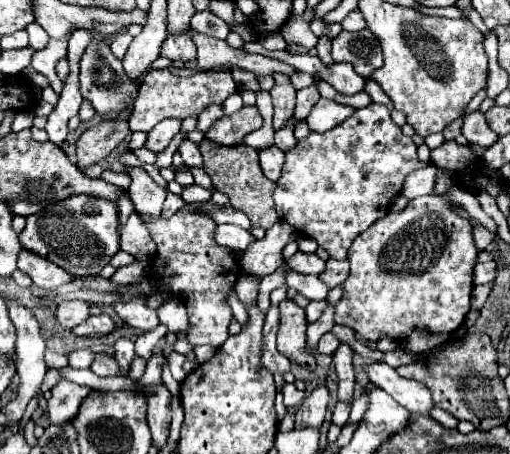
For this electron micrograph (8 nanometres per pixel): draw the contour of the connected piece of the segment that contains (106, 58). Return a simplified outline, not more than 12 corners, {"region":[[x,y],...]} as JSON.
{"region":[[106,33],[80,61],[80,91],[102,117],[116,119],[136,97]]}

